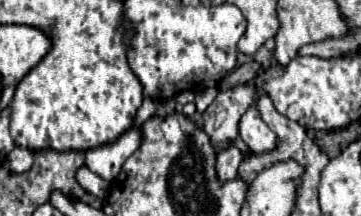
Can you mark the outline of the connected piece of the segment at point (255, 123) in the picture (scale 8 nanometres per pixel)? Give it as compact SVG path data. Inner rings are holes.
M256 106L248 108L248 112L242 116L242 120L240 120L240 138L248 144L250 152L254 152L254 154L272 152L272 148L276 148L276 144L278 144L276 134L264 124Z

